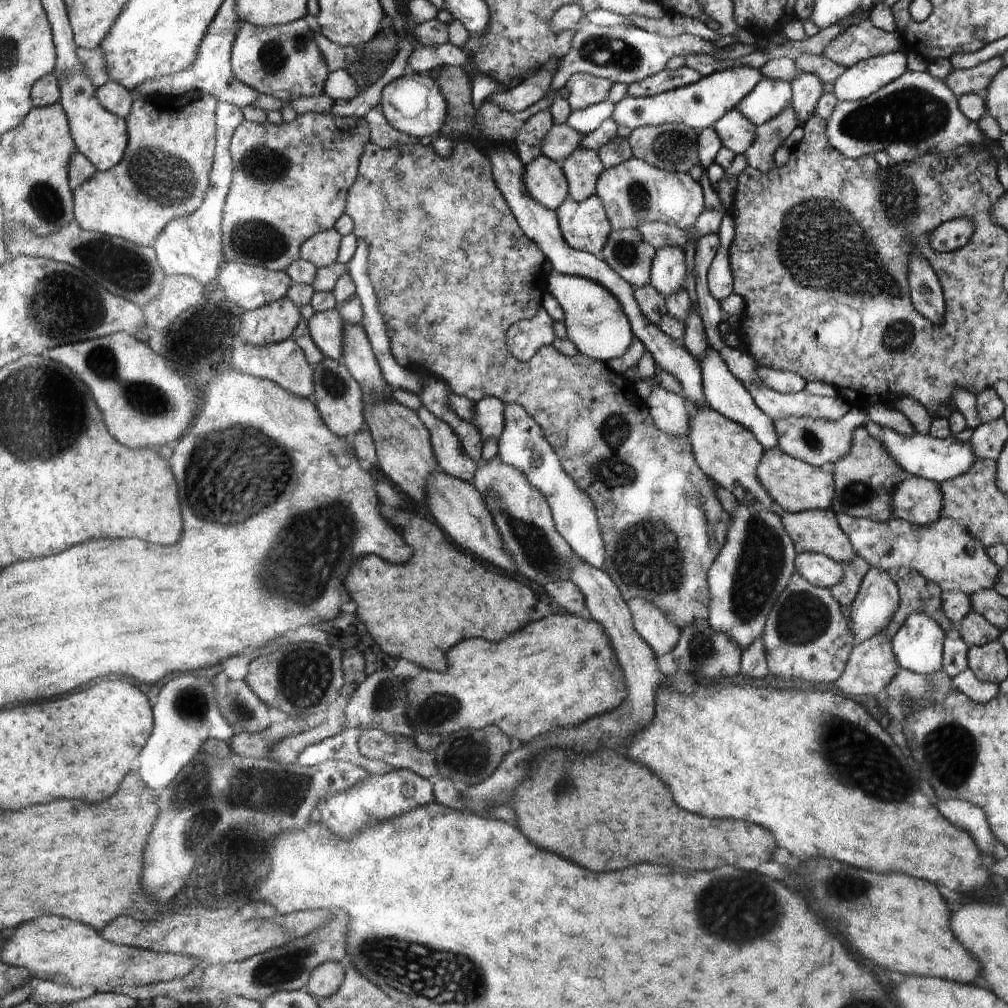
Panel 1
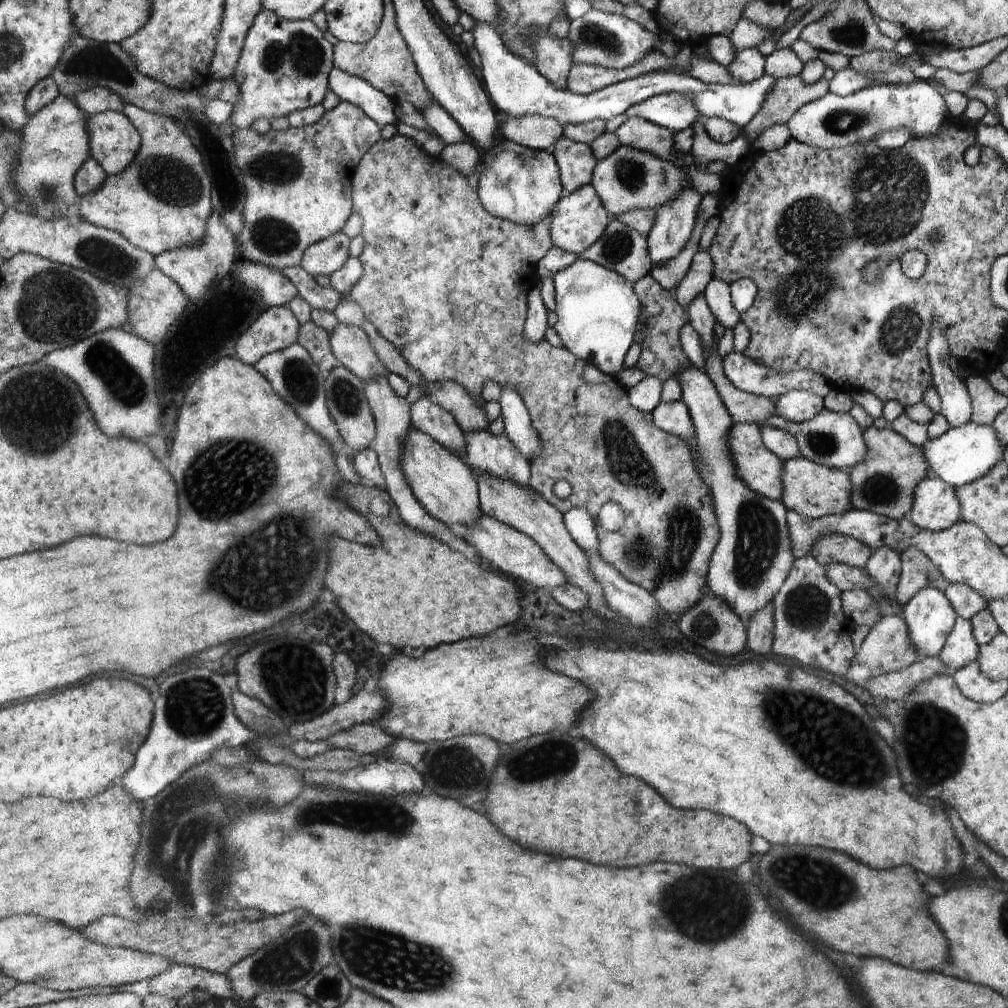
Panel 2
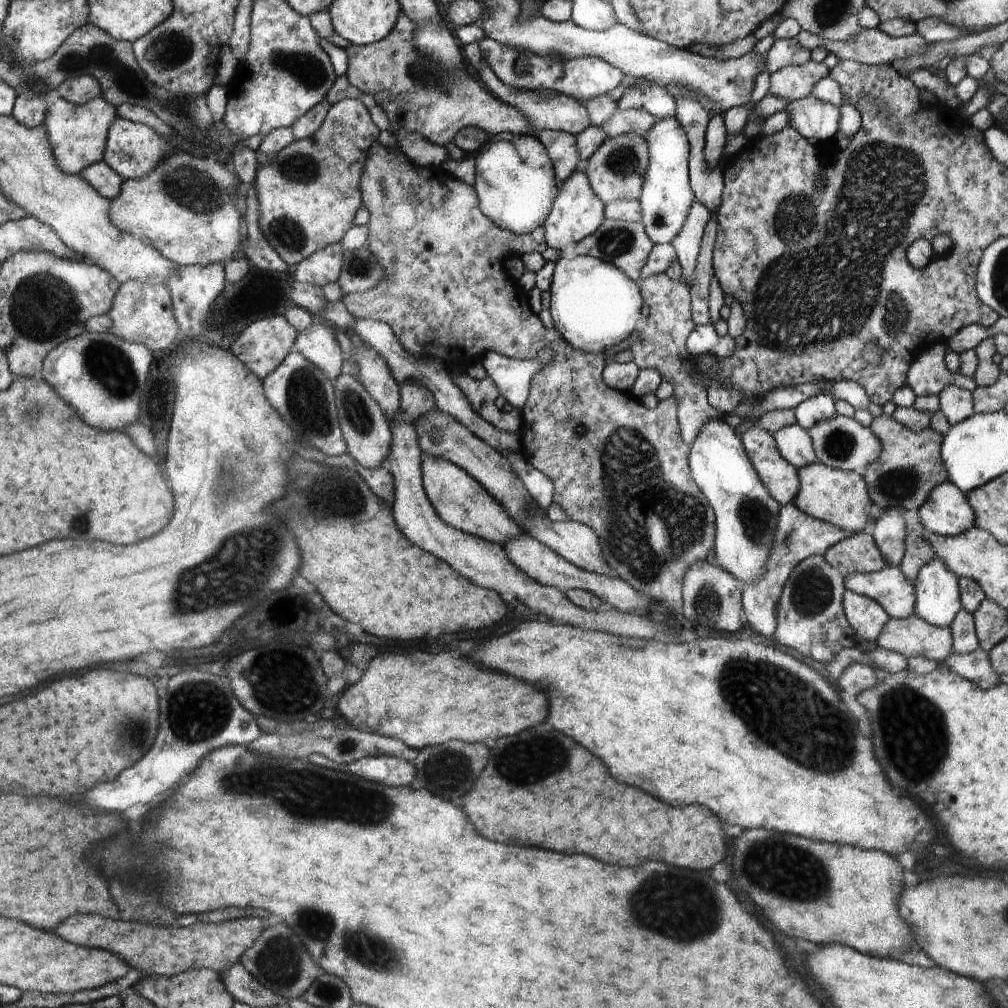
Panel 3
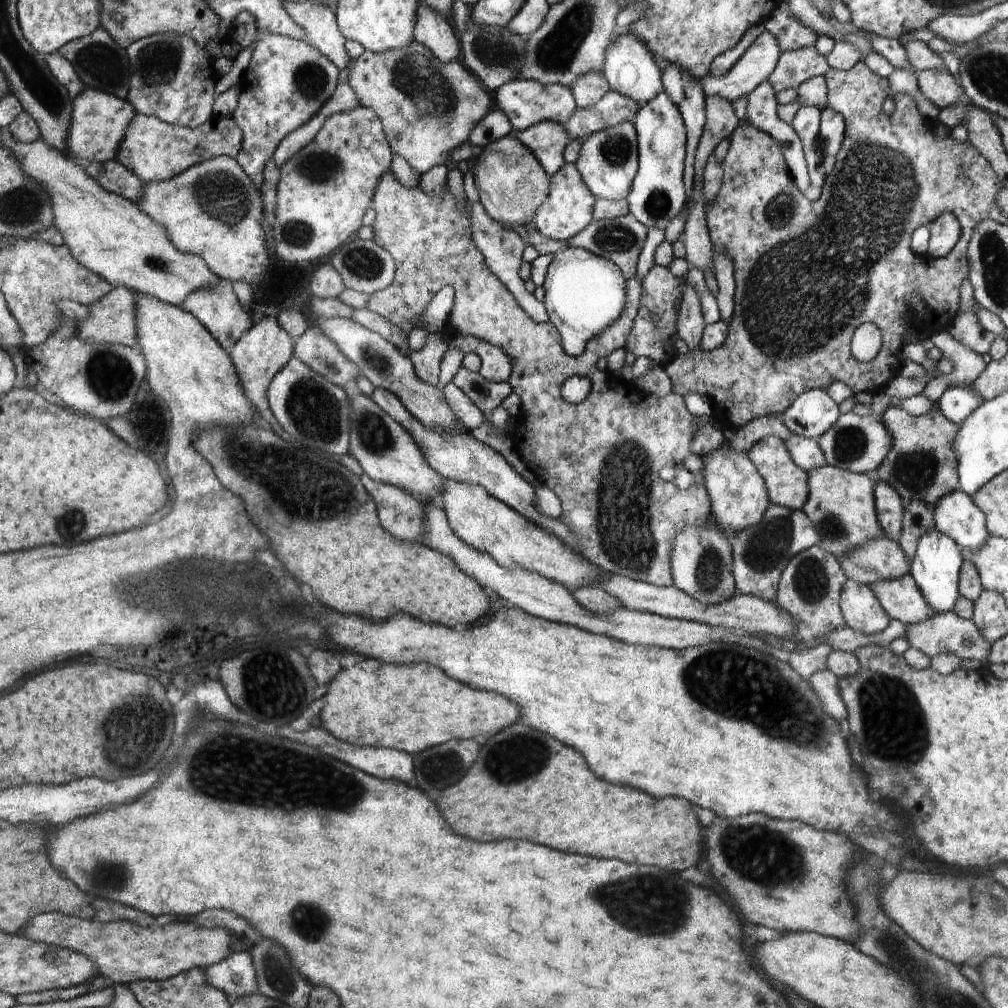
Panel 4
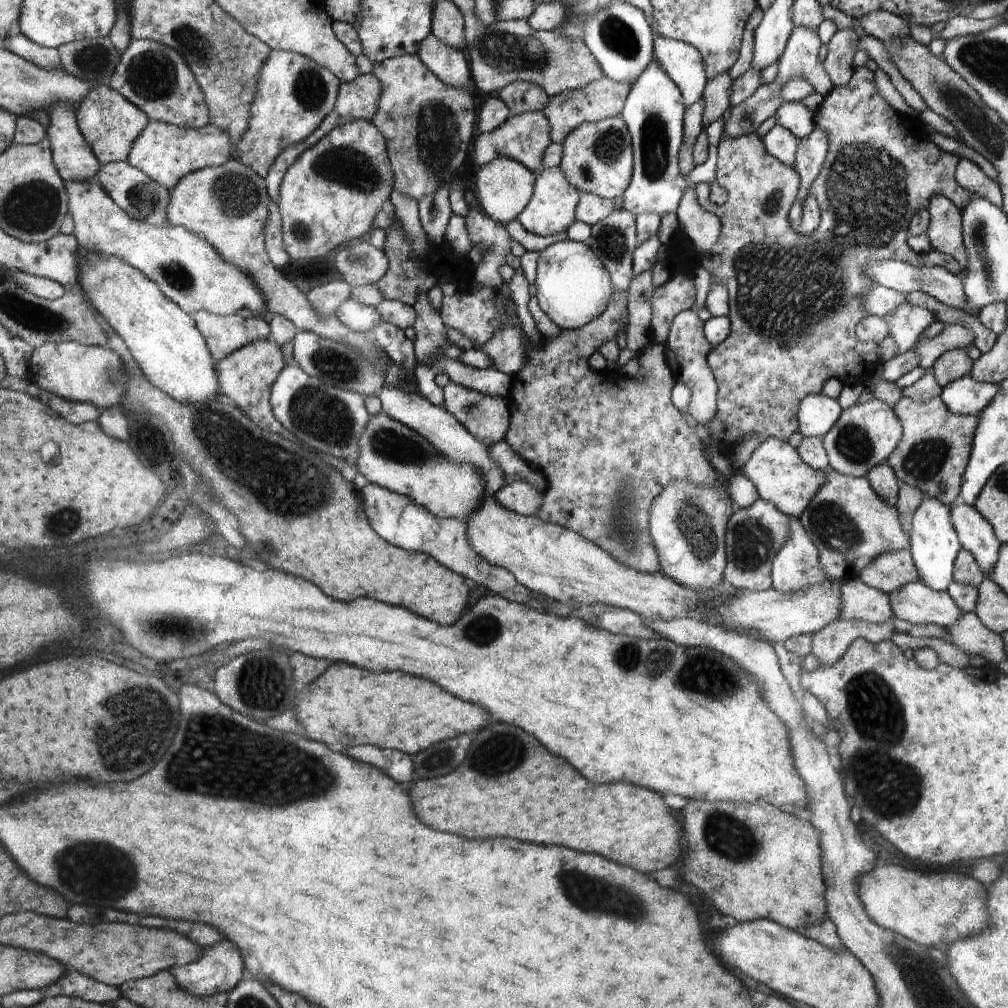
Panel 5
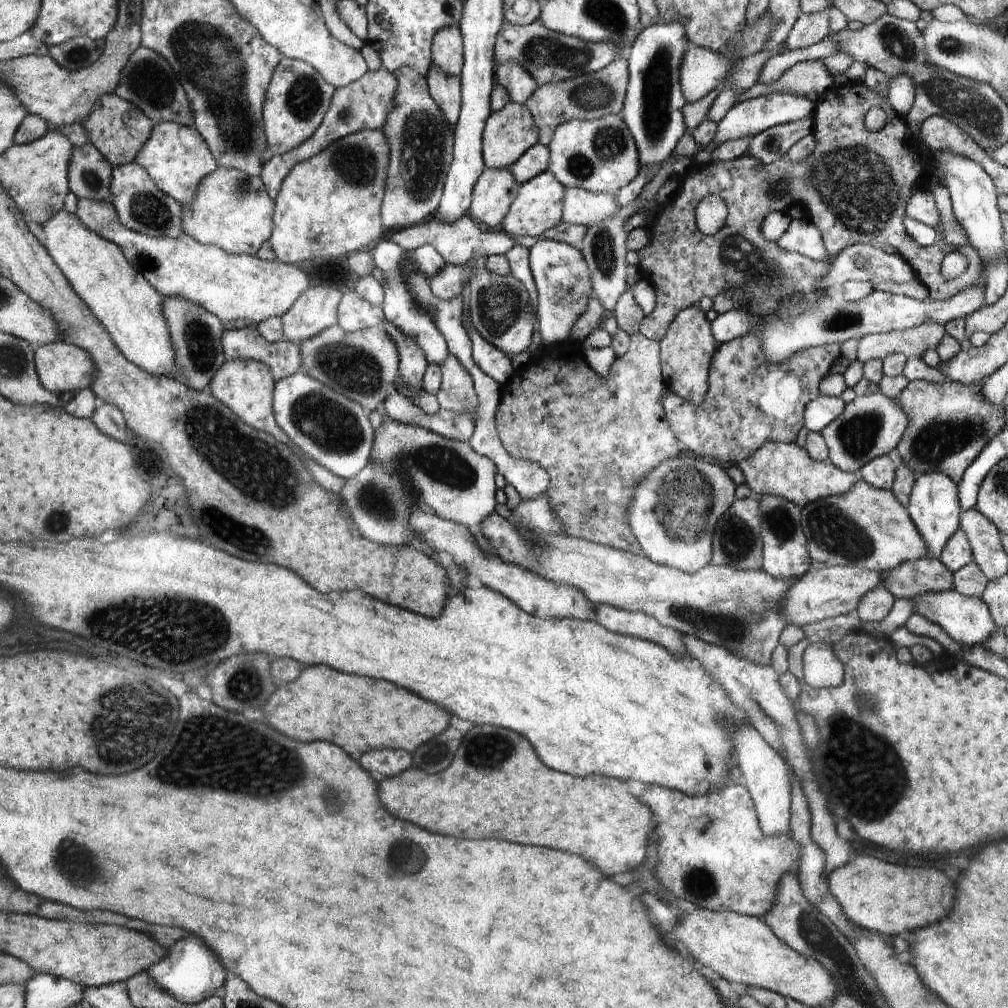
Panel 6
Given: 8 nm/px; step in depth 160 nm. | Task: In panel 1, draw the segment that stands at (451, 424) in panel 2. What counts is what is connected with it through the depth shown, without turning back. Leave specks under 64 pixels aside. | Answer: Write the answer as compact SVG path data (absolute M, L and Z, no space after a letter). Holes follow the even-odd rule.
M423 406L417 411L417 415L430 432L431 444L439 460L441 470L464 481L472 480L476 463L468 454L464 453L462 442L456 436L456 432Z

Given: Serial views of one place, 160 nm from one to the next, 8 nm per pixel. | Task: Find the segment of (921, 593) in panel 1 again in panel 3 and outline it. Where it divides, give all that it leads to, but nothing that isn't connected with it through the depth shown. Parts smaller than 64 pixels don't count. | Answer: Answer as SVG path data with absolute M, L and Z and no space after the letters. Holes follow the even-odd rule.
M919 525L913 530L907 530L904 559L900 564L900 570L912 585L916 581L918 570L937 558L931 543L922 538L922 530L924 528Z

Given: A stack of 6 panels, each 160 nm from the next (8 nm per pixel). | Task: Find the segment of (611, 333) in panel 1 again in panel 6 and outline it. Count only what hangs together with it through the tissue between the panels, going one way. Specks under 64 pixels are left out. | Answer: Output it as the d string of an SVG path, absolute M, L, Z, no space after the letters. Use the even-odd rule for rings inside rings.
M540 238L529 250L529 265L537 288L540 334L543 347L567 343L575 322L587 312L594 284L580 246Z

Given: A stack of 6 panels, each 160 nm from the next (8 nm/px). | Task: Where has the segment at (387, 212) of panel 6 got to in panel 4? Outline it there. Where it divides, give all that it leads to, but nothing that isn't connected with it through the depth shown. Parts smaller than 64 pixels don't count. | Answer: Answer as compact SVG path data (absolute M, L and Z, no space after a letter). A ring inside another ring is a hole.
M416 40L410 45L382 53L365 50L357 59L351 59L348 82L356 90L360 102L379 115L391 142L392 154L405 158L419 176L436 165L446 165L454 150L466 145L468 134L472 134L474 127L491 111L490 96L486 98L476 76L472 76L458 61L442 62L427 46Z

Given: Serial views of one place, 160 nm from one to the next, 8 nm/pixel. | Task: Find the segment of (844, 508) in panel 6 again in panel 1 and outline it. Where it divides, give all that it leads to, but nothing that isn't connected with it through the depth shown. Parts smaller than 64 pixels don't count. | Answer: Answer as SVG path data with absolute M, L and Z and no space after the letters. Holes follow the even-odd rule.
M779 447L770 448L759 465L758 476L772 499L784 512L798 513L808 510L828 510L835 502L835 476L821 467L811 466L802 459L785 454Z

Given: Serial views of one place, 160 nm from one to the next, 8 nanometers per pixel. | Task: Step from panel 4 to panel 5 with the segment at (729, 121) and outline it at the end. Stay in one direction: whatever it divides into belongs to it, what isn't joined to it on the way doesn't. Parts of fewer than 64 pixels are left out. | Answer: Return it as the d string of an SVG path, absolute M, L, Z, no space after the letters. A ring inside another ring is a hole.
M726 73L719 74L707 83L706 92L703 93L703 129L714 120L722 117L730 107L729 96L734 80Z

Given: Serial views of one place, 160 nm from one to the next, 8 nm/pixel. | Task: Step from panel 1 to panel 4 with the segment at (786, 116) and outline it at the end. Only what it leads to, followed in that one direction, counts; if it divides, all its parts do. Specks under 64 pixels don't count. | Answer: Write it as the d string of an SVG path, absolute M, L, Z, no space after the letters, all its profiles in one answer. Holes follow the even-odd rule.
M814 47L786 51L779 56L769 81L775 93L786 89L796 91L808 78L824 76L830 67L826 57L818 54Z

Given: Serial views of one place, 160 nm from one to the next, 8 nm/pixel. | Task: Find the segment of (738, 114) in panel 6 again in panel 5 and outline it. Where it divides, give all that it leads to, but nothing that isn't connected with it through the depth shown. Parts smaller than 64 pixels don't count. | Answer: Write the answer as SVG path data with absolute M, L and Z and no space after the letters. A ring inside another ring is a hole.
M784 101L774 115L777 124L790 130L798 140L806 138L817 126L816 112L799 102Z

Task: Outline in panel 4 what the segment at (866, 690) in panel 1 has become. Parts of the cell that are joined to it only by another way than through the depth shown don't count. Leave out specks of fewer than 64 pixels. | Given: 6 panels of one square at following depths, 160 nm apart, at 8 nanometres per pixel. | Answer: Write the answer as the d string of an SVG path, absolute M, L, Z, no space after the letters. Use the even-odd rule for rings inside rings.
M954 611L949 613L934 613L931 617L925 618L922 622L907 625L904 638L910 647L918 648L926 656L933 656L952 653L959 659L986 662L991 649L991 642L988 642L978 630L972 619L960 618Z

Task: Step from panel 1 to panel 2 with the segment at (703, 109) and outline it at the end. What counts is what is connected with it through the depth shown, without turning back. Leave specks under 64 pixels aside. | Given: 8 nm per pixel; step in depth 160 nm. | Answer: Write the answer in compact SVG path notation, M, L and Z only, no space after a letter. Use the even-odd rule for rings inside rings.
M756 47L745 49L736 53L736 58L732 60L728 70L732 72L730 76L734 76L734 80L738 80L740 85L748 85L763 77L765 61L766 56L759 52ZM656 94L640 104L628 108L624 114L628 119L641 117L672 132L691 129L701 118L694 102L684 94Z

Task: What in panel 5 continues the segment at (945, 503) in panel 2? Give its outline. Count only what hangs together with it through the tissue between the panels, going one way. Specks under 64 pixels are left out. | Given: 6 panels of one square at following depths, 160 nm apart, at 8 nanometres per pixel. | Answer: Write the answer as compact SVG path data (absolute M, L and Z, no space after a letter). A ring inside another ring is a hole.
M956 502L949 507L950 520L957 534L959 543L964 547L978 563L981 571L986 577L989 576L989 570L995 565L1001 542L996 538L993 526L969 504Z

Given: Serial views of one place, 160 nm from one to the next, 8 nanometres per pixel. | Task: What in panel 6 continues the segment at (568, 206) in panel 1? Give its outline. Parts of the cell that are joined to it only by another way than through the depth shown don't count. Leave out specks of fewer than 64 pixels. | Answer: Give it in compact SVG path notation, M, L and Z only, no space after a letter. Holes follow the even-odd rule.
M546 170L522 184L518 197L515 198L510 212L503 218L500 229L510 236L539 237L548 229L562 222L563 198L566 197L566 188L550 171Z

